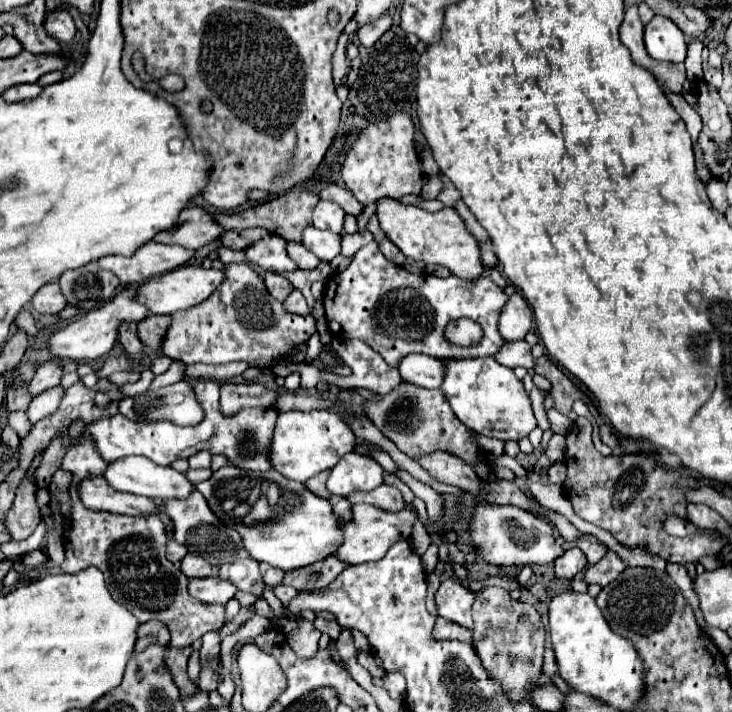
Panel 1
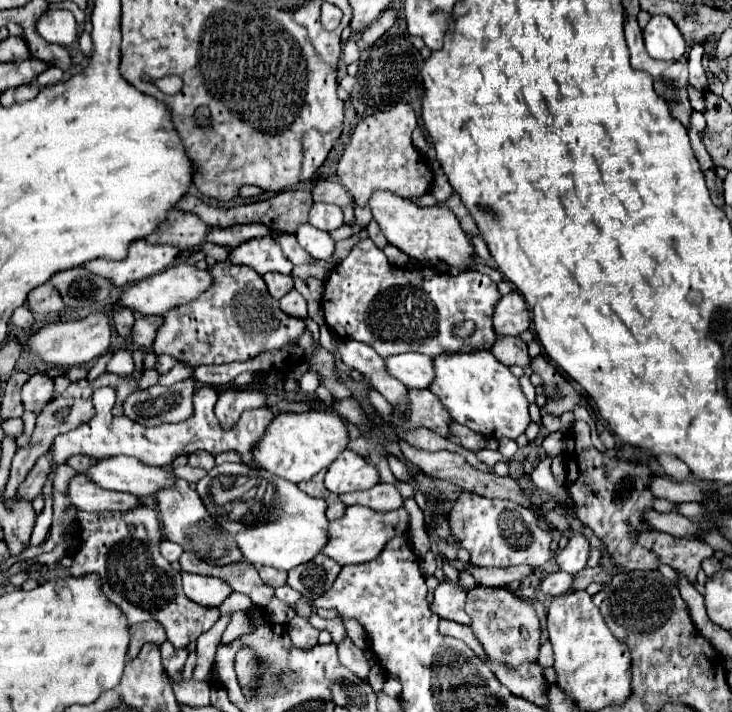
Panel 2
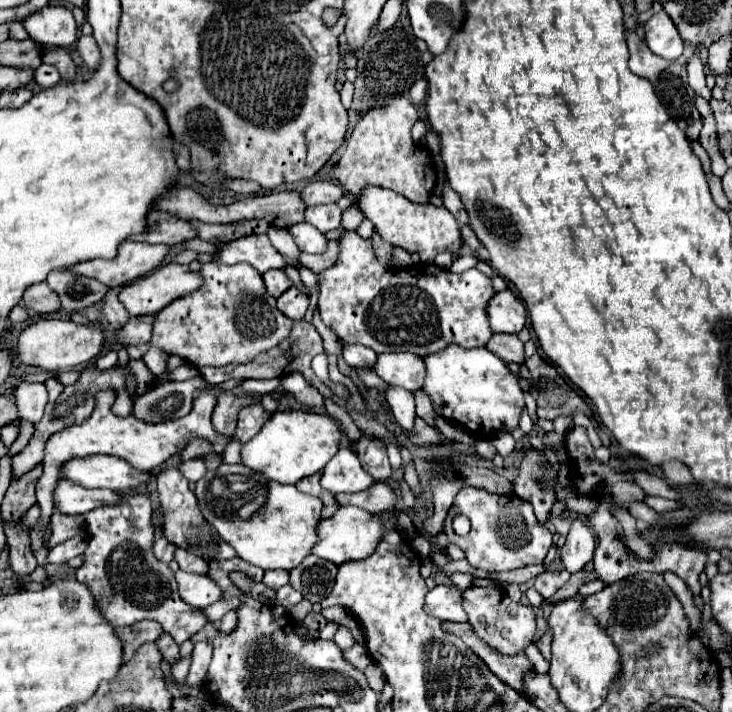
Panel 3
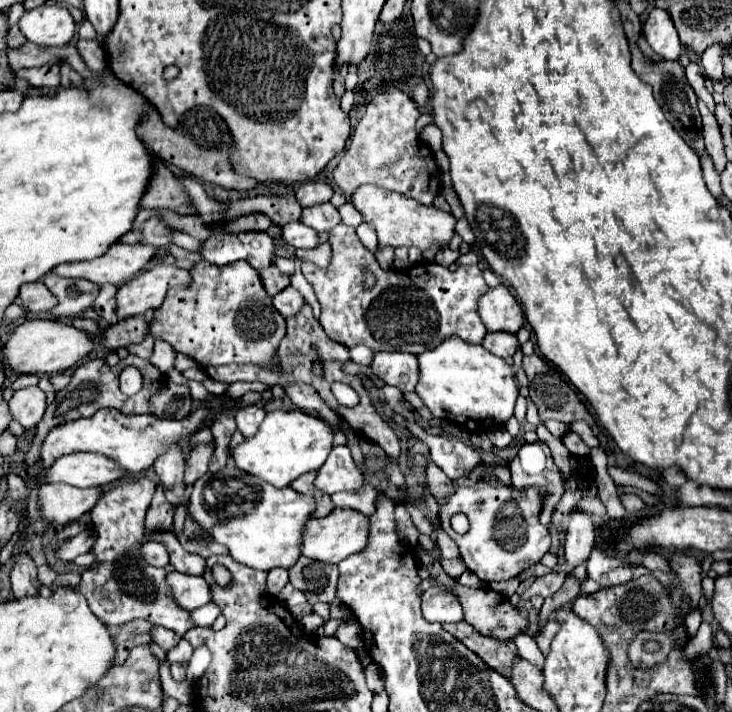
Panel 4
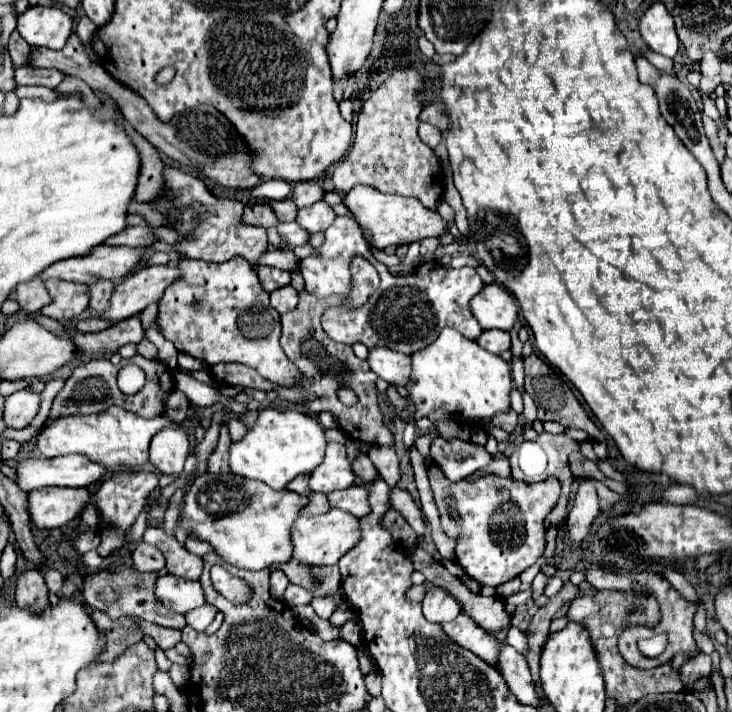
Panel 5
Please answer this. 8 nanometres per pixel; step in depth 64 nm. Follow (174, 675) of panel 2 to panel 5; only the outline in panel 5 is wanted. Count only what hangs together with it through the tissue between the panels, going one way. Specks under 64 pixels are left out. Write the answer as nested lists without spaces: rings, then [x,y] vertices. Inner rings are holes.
[[[138,620],[140,622],[140,628],[146,636],[152,636],[156,640],[156,644],[162,648],[162,650],[168,650],[172,646],[176,646],[180,642],[180,630],[174,630],[174,628],[164,628],[164,626],[156,626],[156,624],[150,624],[146,620]]]

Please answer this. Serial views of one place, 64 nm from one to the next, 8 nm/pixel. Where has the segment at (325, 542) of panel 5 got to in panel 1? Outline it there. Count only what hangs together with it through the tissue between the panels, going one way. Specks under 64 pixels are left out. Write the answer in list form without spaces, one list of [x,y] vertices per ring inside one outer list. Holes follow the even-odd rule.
[[[354,504],[354,520],[344,526],[344,544],[338,548],[336,556],[348,564],[362,564],[362,562],[372,562],[380,560],[386,556],[390,544],[396,544],[398,540],[408,540],[412,534],[412,526],[416,522],[416,512],[414,508],[406,506],[400,512],[386,512],[382,508],[374,508],[370,504]]]

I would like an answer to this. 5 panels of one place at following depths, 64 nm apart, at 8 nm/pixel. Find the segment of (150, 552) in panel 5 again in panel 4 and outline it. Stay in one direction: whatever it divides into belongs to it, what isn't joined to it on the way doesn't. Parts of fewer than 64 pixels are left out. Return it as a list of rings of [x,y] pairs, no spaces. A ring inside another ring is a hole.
[[[150,540],[150,542],[144,544],[142,554],[144,554],[146,562],[152,564],[152,566],[168,566],[168,558],[170,556],[168,556],[164,544],[156,544],[154,540]]]

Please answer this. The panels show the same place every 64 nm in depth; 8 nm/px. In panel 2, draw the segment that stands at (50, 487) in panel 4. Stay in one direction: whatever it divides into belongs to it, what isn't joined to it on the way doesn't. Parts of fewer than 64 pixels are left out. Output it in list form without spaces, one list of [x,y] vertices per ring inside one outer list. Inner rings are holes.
[[[84,476],[72,478],[68,496],[70,496],[72,504],[76,506],[76,510],[86,510],[86,512],[102,512],[102,510],[128,512],[128,510],[142,506],[138,496],[98,488],[90,478],[84,478]]]

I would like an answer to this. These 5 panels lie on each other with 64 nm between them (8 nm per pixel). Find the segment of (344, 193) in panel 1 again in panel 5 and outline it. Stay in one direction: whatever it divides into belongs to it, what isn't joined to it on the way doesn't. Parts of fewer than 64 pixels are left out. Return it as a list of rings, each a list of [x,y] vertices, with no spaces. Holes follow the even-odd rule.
[[[298,182],[298,184],[294,184],[292,200],[298,208],[304,208],[304,206],[310,206],[310,204],[322,200],[324,194],[326,194],[326,190],[318,182]]]

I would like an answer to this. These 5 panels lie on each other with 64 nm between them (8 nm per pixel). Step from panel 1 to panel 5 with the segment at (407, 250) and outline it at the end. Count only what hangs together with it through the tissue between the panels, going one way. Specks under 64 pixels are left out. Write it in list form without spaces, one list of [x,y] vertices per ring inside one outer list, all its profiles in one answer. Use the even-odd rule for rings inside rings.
[[[354,186],[346,196],[344,204],[358,218],[358,224],[370,230],[374,244],[384,250],[386,246],[402,246],[420,242],[424,238],[438,238],[448,232],[448,222],[436,212],[424,208],[416,198],[406,198],[398,194],[382,194],[370,186]]]

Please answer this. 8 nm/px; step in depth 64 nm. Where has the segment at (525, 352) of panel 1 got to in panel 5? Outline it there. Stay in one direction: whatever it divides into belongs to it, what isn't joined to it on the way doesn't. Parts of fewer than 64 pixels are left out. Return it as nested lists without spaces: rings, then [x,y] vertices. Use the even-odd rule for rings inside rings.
[[[484,330],[482,336],[476,340],[482,348],[486,348],[492,354],[502,354],[510,350],[510,332],[504,330]]]

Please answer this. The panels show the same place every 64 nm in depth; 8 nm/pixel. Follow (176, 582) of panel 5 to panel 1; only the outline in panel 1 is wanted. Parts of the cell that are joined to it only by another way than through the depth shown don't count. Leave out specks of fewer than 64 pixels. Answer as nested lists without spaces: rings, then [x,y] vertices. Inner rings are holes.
[[[192,578],[188,588],[194,598],[208,604],[226,604],[238,592],[232,582],[220,578]]]

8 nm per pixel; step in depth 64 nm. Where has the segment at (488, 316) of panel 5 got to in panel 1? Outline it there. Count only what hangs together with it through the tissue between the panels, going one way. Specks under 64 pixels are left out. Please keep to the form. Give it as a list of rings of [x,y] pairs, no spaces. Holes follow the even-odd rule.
[[[518,292],[506,302],[500,314],[498,330],[502,338],[508,340],[524,340],[524,336],[532,330],[532,310]]]

